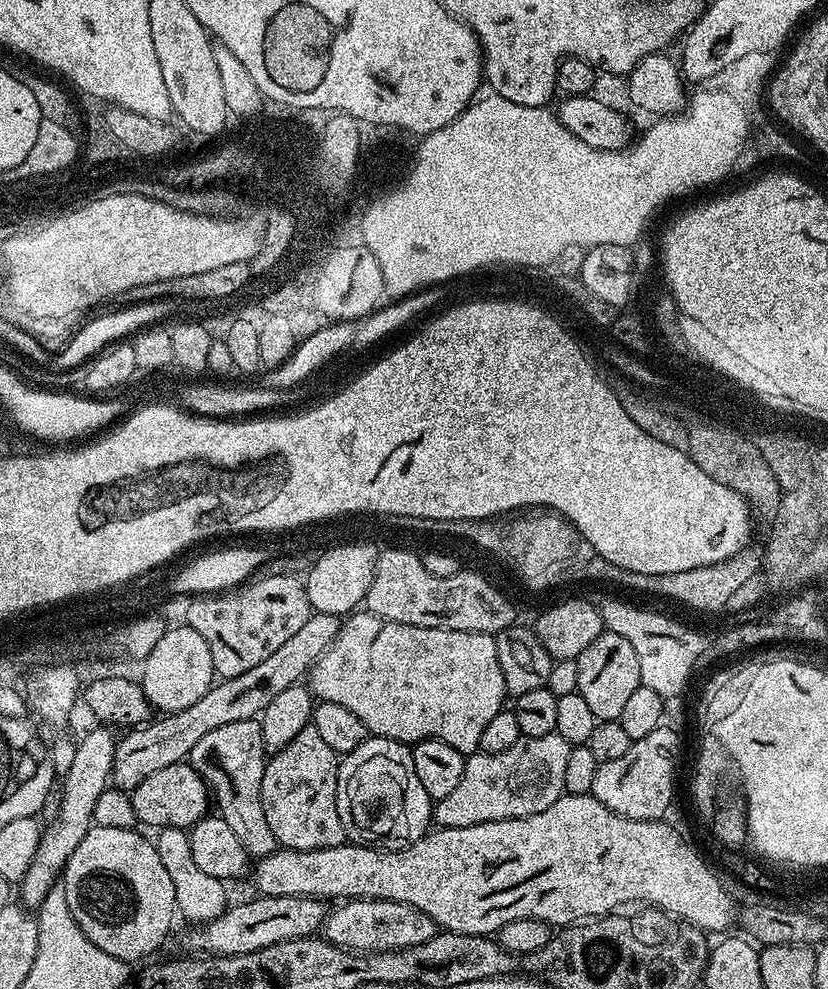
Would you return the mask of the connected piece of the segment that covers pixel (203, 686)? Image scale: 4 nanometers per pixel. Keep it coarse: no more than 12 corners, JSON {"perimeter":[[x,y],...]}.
{"perimeter":[[165,630],[139,686],[160,714],[194,706],[216,676],[202,634]]}

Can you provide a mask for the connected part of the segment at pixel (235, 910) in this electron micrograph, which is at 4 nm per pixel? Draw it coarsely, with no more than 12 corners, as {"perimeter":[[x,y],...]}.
{"perimeter":[[261,896],[191,929],[196,954],[237,956],[306,940],[325,901]]}

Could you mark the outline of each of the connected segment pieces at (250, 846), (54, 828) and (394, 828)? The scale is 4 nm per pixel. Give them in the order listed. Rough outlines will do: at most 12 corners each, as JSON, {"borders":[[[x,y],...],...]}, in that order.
{"borders":[[[259,719],[210,730],[187,763],[249,857],[278,845],[262,810]],[[117,733],[78,741],[60,809],[40,833],[19,903],[39,909],[94,827]],[[369,735],[343,753],[345,837],[393,852],[418,842],[434,802],[412,749]]]}

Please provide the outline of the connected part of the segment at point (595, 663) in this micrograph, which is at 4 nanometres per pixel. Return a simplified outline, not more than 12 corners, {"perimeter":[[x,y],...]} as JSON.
{"perimeter":[[605,630],[575,662],[597,721],[619,720],[642,686],[639,656]]}

